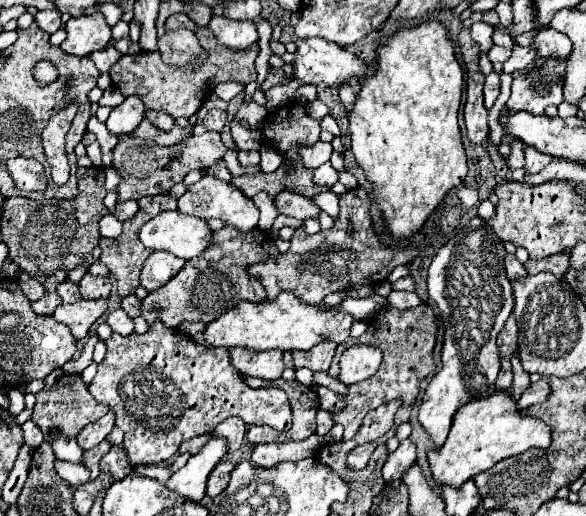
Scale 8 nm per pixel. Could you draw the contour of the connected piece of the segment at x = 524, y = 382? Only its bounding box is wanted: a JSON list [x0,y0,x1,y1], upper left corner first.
[512,354,530,400]

